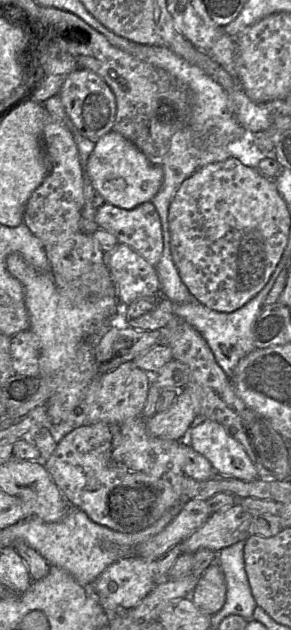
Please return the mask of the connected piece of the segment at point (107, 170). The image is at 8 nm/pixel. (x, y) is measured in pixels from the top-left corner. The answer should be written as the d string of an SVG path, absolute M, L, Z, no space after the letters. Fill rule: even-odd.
M114 130L104 134L95 143L87 161L87 173L95 191L106 203L126 210L151 202L164 179L161 165L151 163L132 142Z

